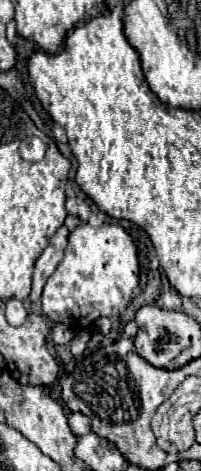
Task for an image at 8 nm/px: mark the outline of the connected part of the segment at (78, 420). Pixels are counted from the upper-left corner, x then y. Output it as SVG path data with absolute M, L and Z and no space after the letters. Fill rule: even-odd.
M81 412L71 414L69 426L71 426L71 430L73 430L75 436L83 436L83 434L89 434L91 432L91 420L85 414L81 414Z

